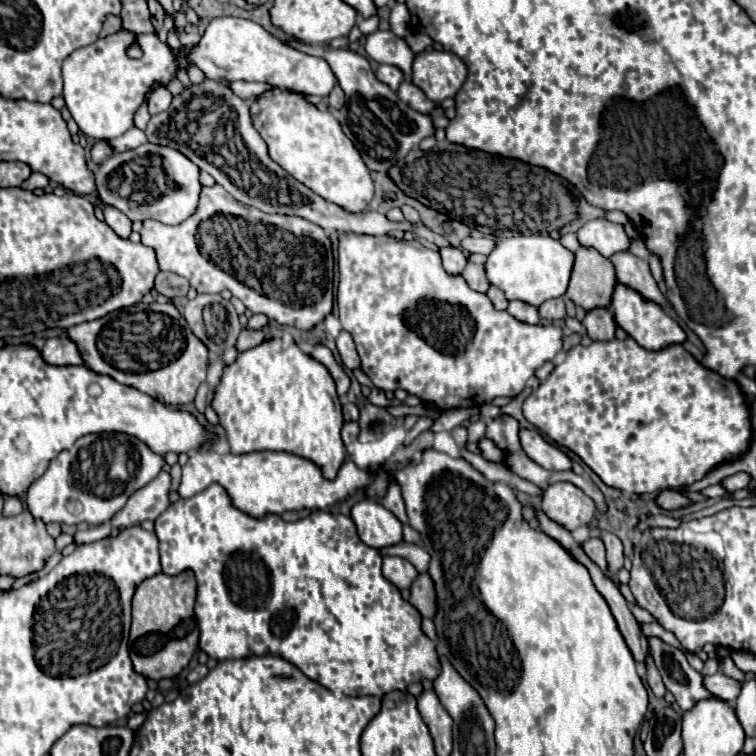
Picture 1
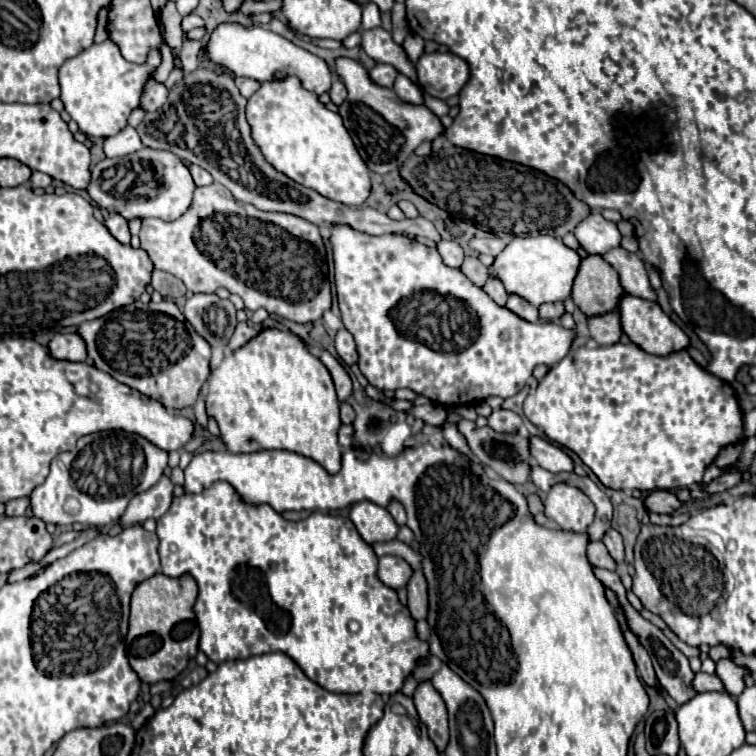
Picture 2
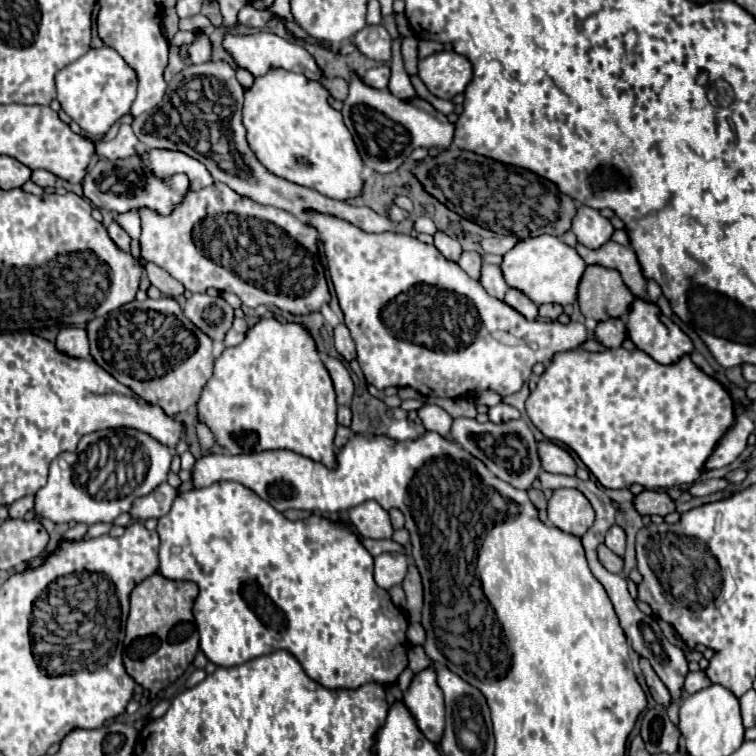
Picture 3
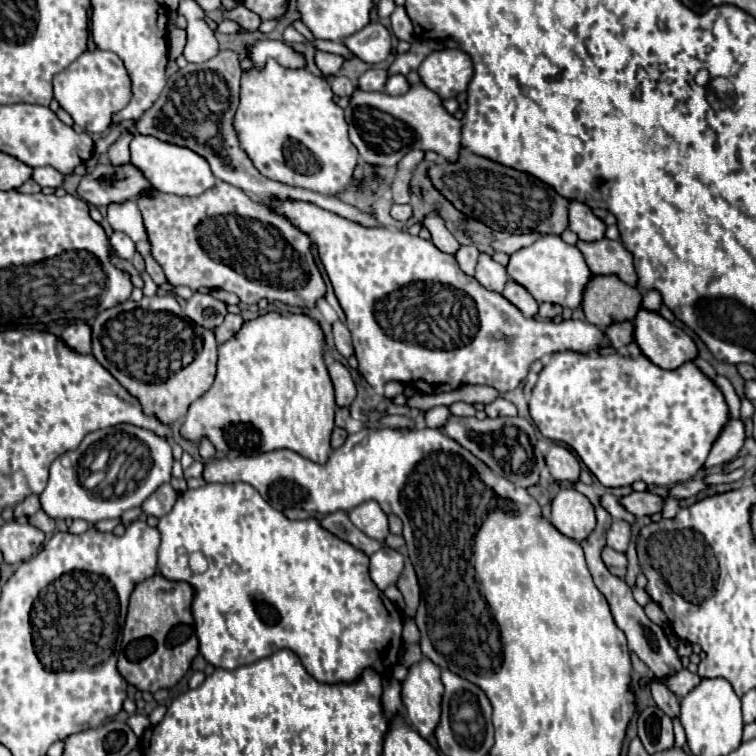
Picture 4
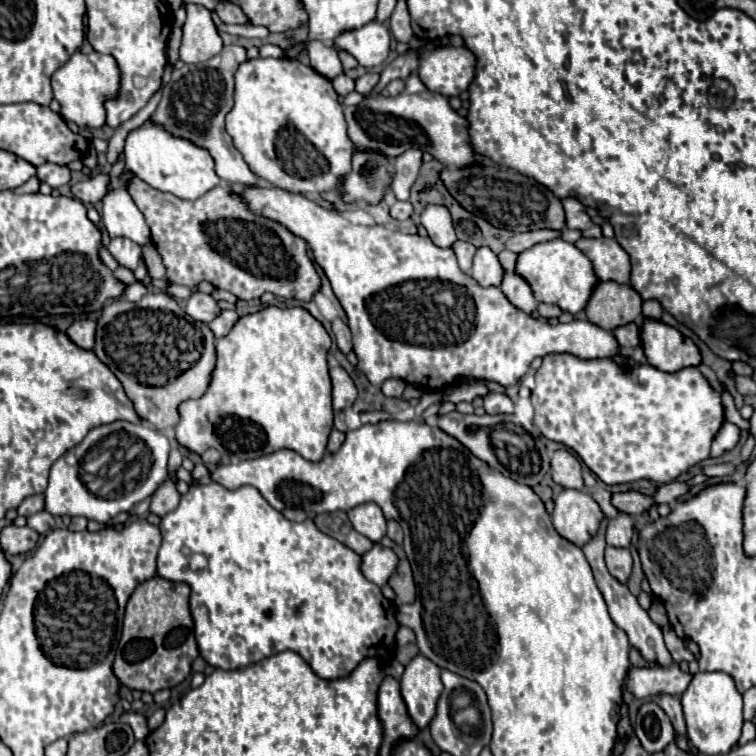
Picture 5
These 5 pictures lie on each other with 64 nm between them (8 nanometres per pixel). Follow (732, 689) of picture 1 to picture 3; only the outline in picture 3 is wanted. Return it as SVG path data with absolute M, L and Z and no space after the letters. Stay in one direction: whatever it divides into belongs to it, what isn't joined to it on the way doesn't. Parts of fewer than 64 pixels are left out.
M688 672L688 676L684 678L684 694L694 694L706 686L710 686L712 682L706 678L706 674L700 672Z

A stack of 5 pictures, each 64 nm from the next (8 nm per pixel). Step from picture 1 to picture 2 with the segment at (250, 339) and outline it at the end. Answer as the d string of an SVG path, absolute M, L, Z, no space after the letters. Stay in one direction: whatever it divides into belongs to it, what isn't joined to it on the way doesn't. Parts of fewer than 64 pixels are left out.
M238 322L238 326L236 326L236 330L234 330L234 334L232 334L232 340L228 342L228 348L230 350L236 350L236 348L240 348L240 346L244 346L252 336L256 336L258 332L256 332L256 328L252 328L252 326L248 326L246 322Z

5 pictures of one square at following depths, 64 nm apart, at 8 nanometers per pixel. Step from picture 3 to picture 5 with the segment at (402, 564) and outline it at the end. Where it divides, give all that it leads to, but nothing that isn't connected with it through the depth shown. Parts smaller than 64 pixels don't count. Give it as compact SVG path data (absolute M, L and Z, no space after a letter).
M374 544L366 554L362 554L360 568L370 582L384 586L388 578L394 574L396 564L398 564L398 558L390 548L382 548L380 544Z

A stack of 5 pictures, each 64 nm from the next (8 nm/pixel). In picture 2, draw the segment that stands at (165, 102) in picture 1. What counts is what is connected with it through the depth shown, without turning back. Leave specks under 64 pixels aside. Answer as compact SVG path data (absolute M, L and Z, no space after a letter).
M154 74L148 76L148 80L144 84L142 98L140 98L140 108L146 112L154 112L166 102L166 98L168 98L168 88L162 82L158 82L154 78Z

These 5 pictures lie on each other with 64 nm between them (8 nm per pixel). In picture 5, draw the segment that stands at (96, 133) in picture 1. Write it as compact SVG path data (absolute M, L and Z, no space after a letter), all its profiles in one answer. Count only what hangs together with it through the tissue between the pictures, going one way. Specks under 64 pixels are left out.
M74 52L70 56L70 60L60 66L54 74L52 74L52 90L54 90L54 98L60 102L60 116L66 122L74 122L80 128L102 128L104 120L106 120L106 112L104 112L104 100L114 98L118 94L118 66L116 60L108 54L98 54L98 52L90 52L90 54L82 54L82 52Z

